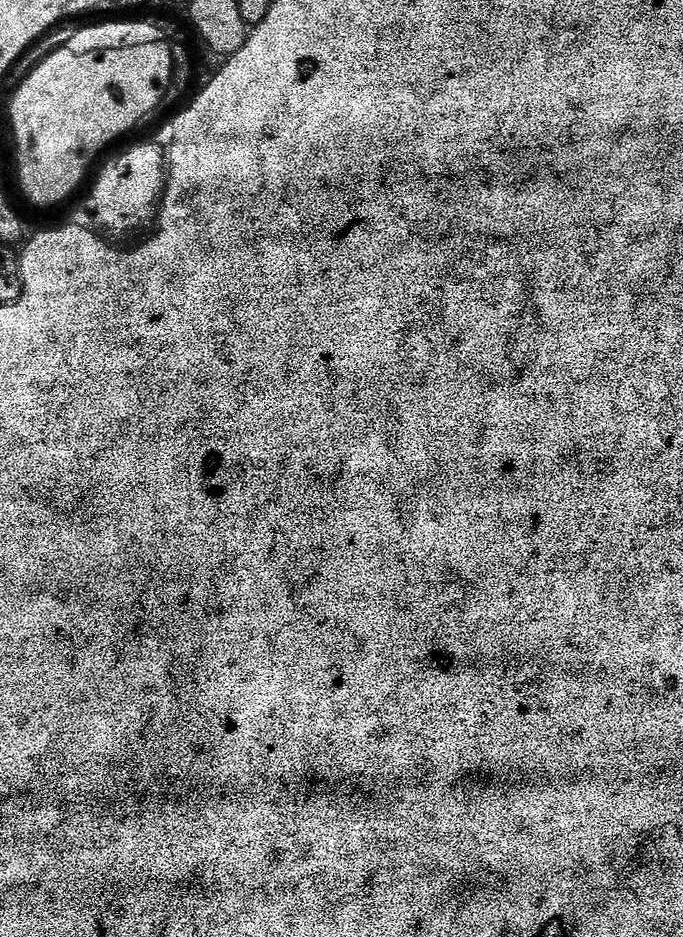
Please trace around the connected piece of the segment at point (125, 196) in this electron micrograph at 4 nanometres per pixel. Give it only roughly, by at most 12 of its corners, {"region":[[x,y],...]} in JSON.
{"region":[[136,144],[96,176],[91,227],[132,232],[164,195],[166,152]]}

